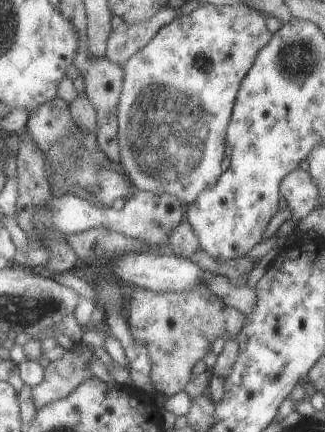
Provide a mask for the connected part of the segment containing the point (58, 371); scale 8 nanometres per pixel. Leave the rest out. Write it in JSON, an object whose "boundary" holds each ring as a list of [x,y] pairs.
{"boundary":[[[82,345],[78,353],[64,349],[60,358],[50,361],[44,368],[43,380],[30,388],[30,399],[35,411],[49,403],[61,400],[67,392],[78,387],[84,379],[96,379],[89,371],[89,360],[95,358],[94,351]]]}

